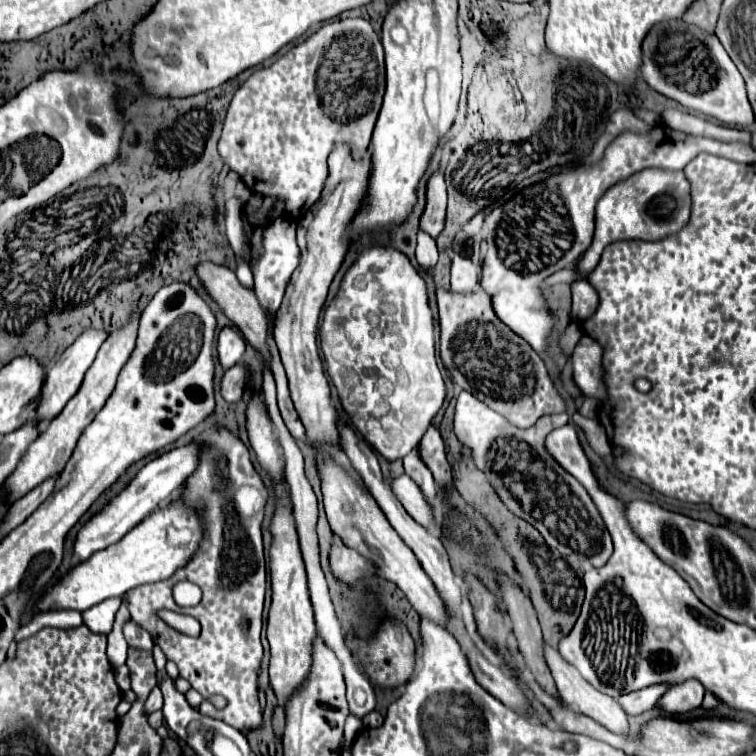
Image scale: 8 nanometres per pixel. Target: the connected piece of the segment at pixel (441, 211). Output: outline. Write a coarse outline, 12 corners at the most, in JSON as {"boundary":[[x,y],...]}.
{"boundary":[[435,172],[427,182],[421,230],[433,240],[447,218],[447,186]]}

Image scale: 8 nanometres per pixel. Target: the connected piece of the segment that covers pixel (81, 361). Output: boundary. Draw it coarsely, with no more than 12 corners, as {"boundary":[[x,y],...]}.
{"boundary":[[87,328],[47,372],[37,420],[77,394],[109,332]]}

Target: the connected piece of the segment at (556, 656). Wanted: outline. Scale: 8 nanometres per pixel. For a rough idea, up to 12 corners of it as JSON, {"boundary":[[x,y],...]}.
{"boundary":[[545,646],[559,696],[607,730],[629,730],[611,696],[583,680],[557,650]]}

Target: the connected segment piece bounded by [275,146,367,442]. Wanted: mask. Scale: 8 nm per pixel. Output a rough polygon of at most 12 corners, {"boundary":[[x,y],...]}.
{"boundary":[[367,154],[329,158],[297,224],[303,262],[275,342],[307,436],[337,442],[317,322],[347,252]]}

